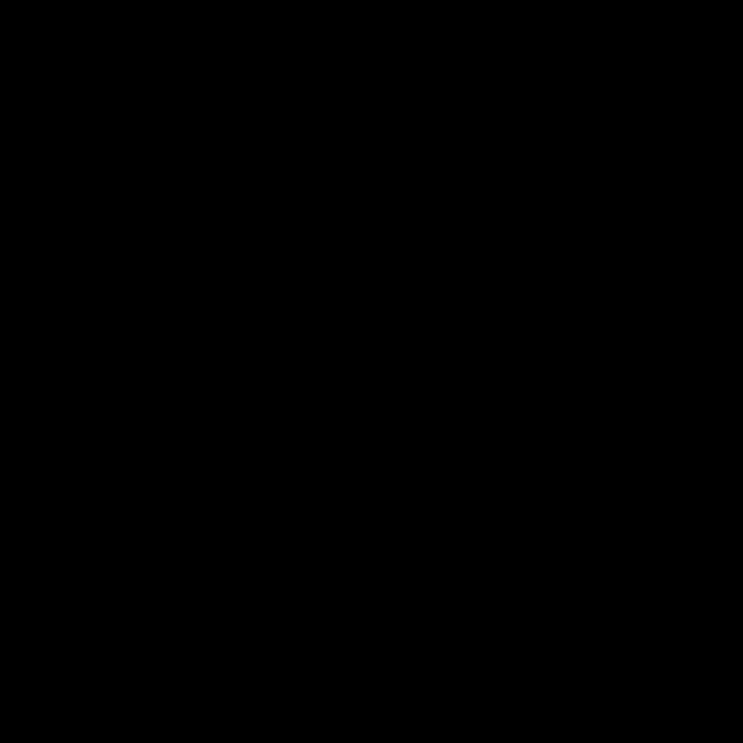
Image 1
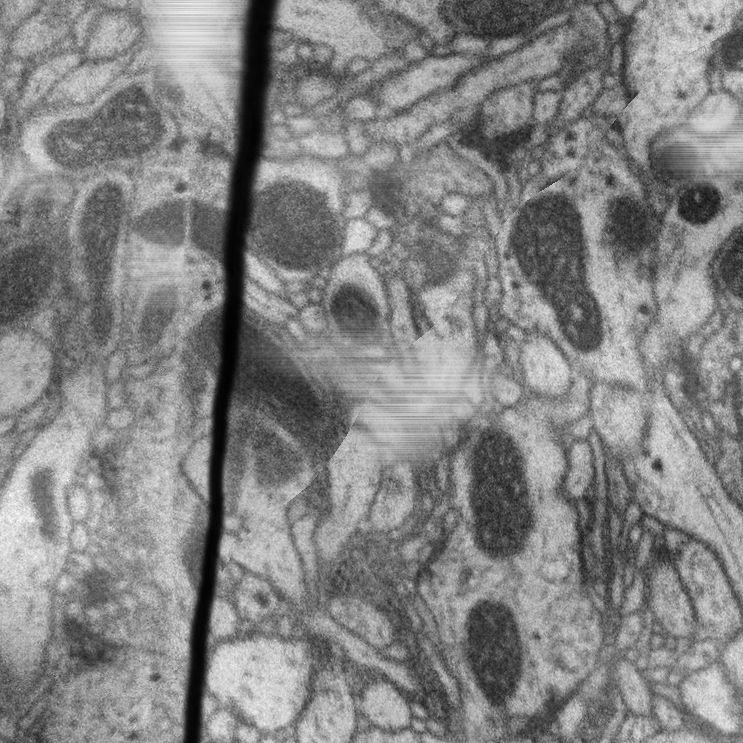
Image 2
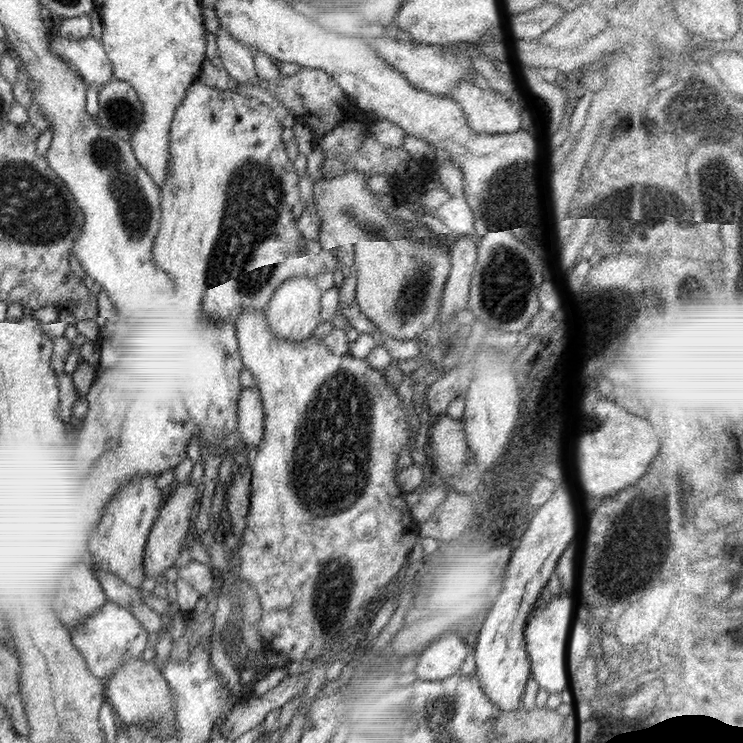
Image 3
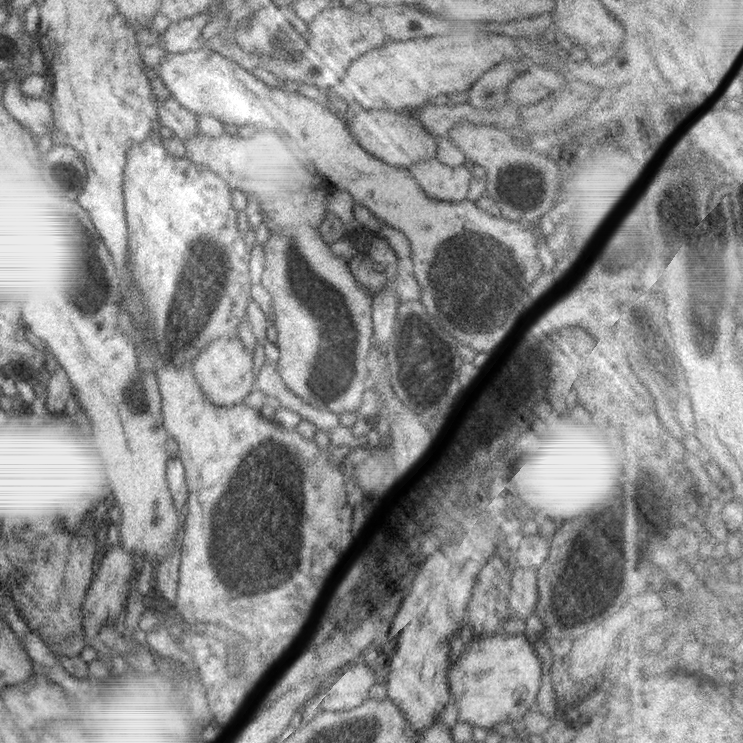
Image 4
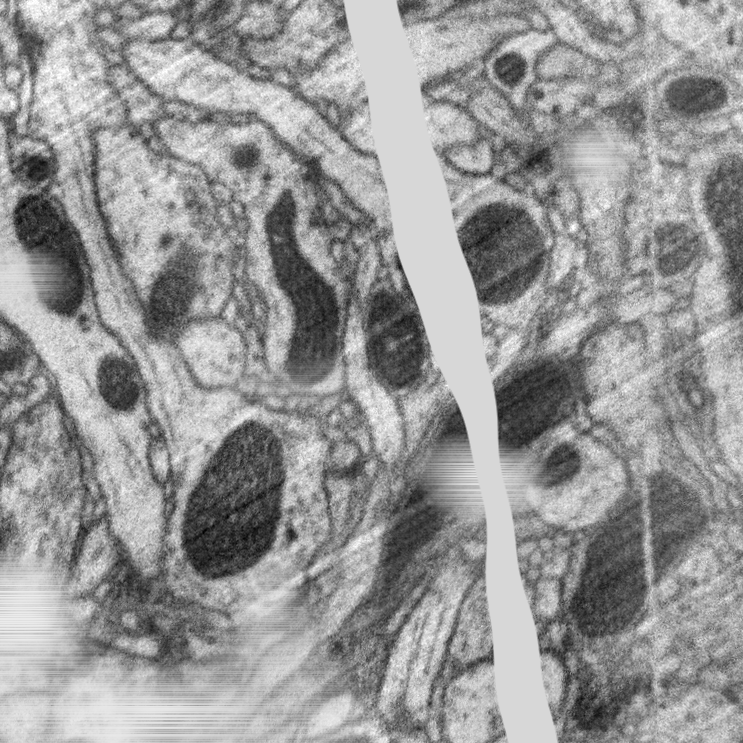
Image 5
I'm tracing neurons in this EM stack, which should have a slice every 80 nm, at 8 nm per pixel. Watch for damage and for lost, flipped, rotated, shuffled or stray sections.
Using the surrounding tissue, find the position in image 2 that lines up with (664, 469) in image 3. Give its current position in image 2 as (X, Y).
(177, 488)

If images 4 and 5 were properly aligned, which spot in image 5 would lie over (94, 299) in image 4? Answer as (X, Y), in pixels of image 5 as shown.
(69, 290)

